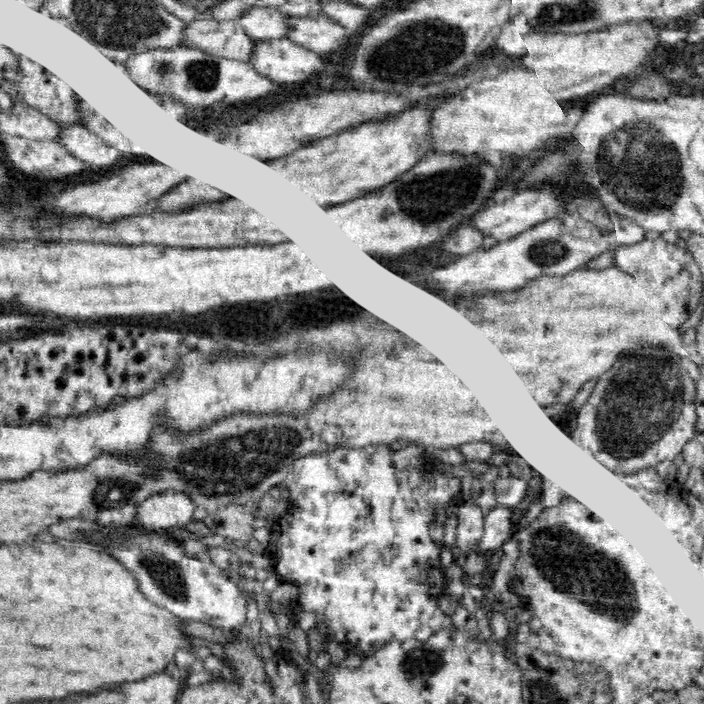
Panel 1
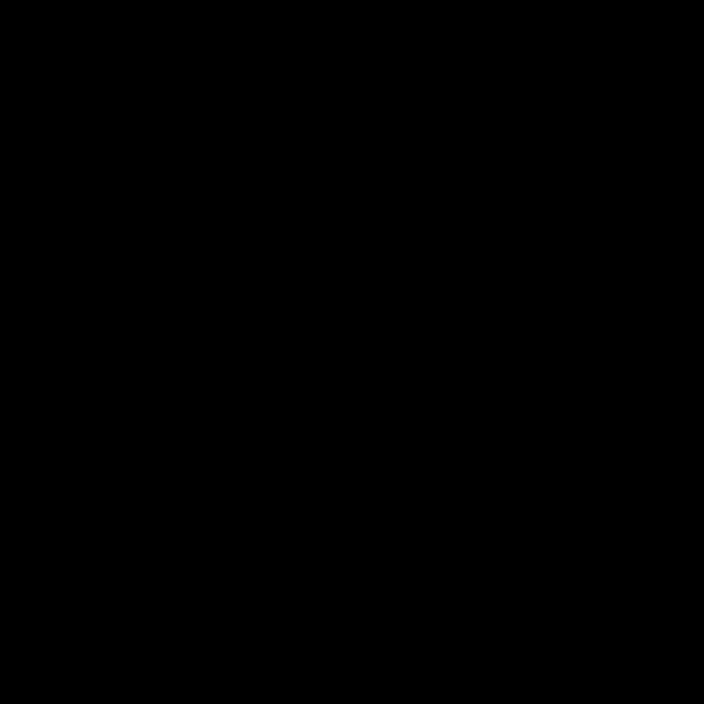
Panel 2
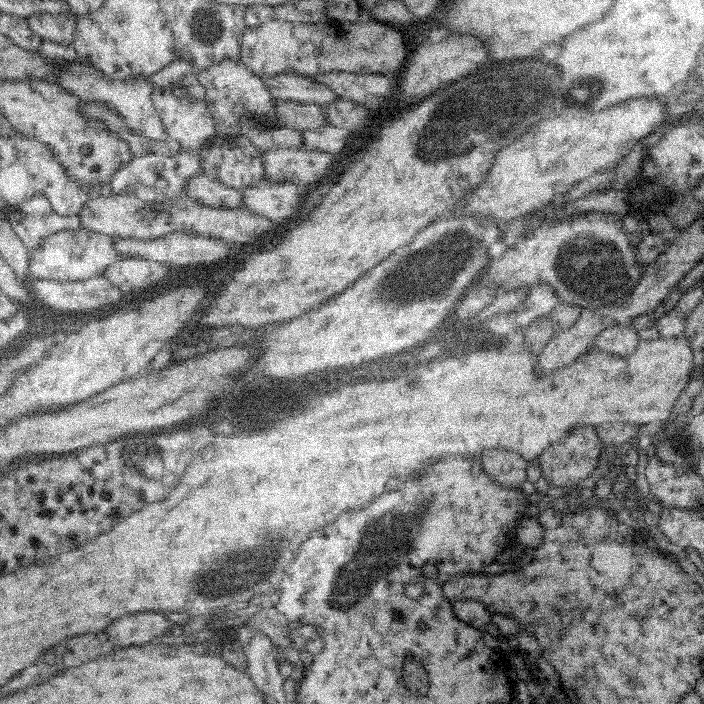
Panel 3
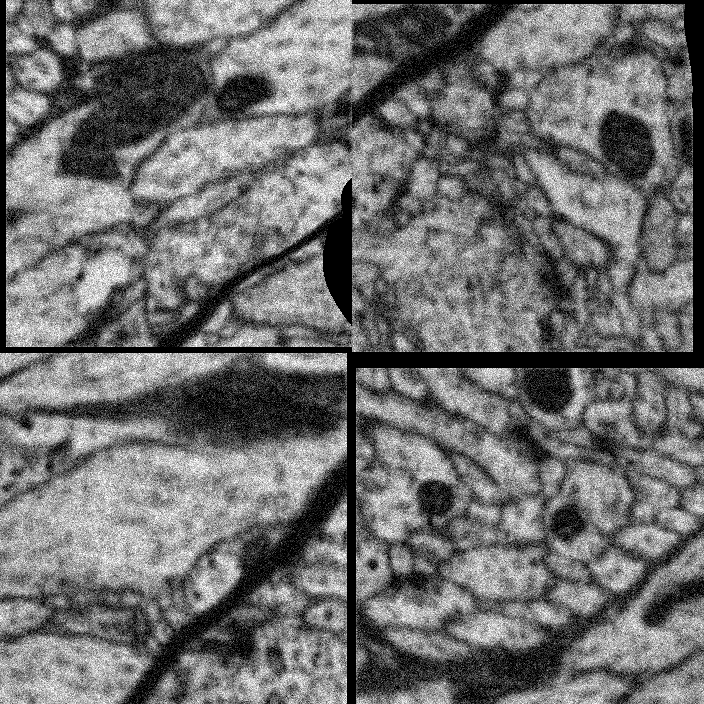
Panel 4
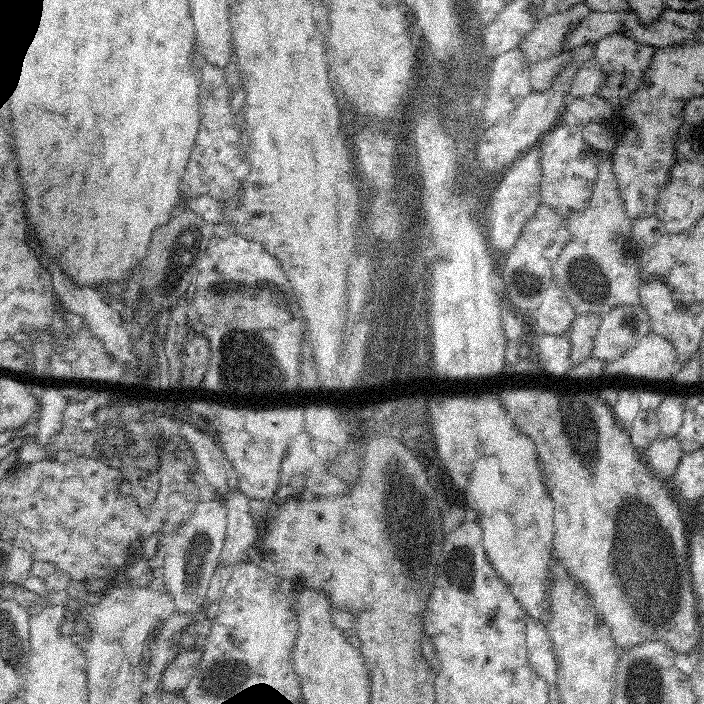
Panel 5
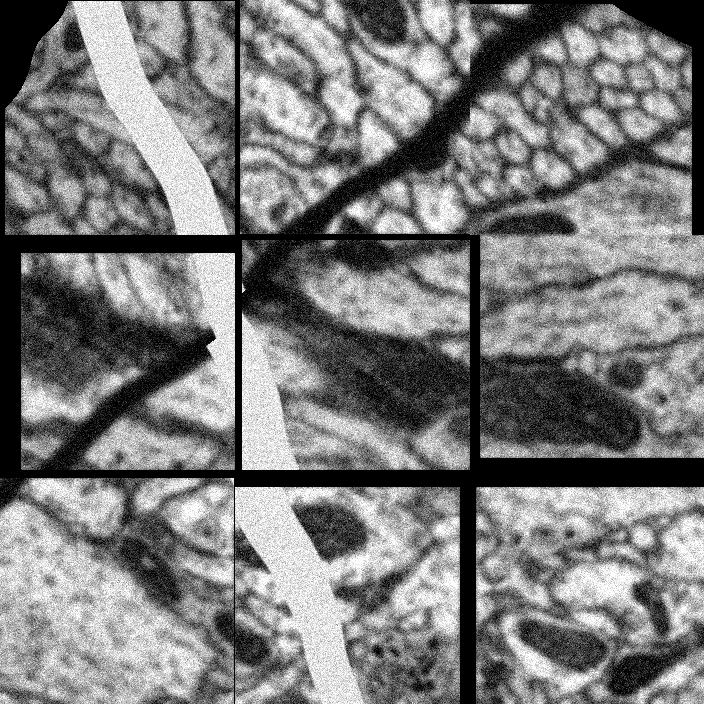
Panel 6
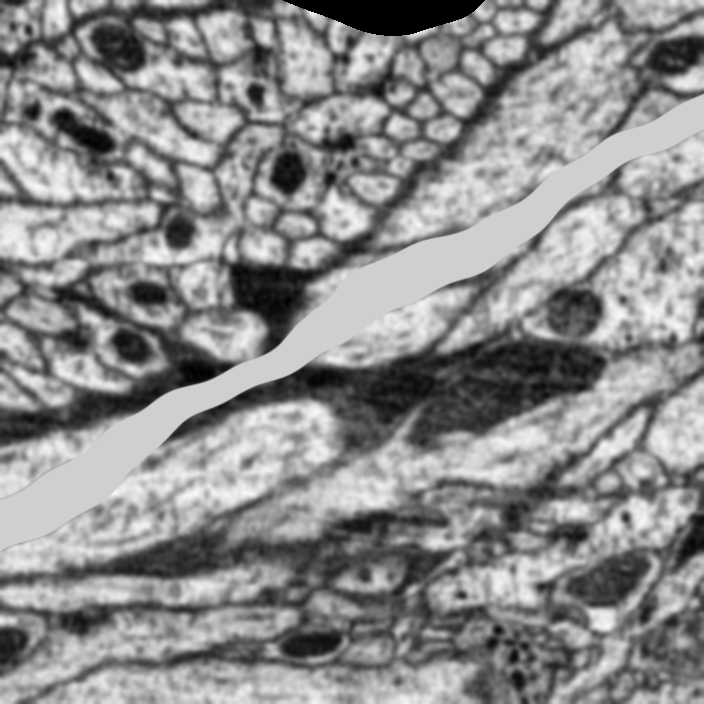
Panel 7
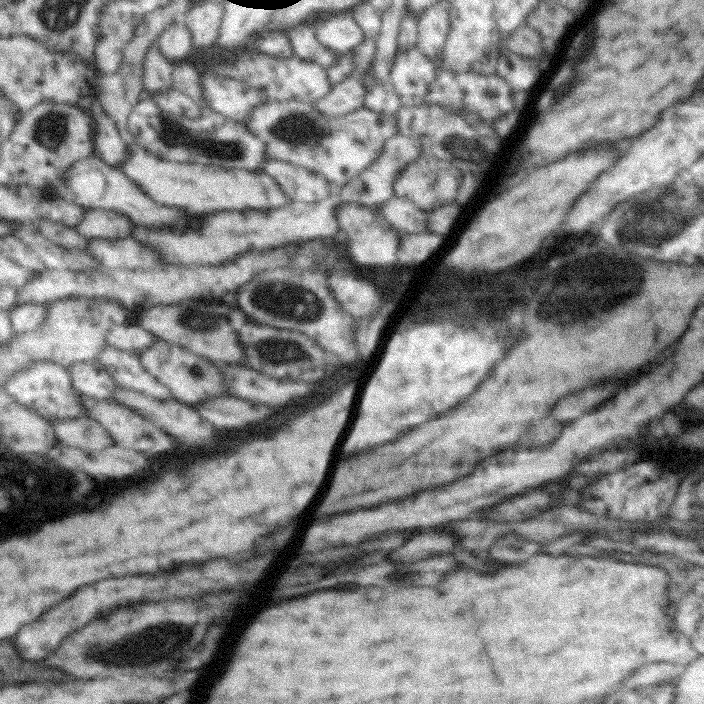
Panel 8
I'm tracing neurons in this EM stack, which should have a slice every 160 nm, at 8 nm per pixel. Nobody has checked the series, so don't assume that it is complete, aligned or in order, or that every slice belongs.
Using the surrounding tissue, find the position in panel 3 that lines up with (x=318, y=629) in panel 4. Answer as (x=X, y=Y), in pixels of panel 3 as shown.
(x=451, y=631)

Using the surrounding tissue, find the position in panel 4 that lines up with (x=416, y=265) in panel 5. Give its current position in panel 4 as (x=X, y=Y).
(x=196, y=390)

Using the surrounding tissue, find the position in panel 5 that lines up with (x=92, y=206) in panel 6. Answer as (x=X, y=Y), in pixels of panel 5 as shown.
(x=523, y=50)

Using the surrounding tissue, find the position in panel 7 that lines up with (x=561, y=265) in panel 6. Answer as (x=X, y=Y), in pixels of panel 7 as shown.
(x=434, y=223)

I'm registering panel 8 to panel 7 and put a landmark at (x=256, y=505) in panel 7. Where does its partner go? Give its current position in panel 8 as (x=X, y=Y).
(x=356, y=454)

